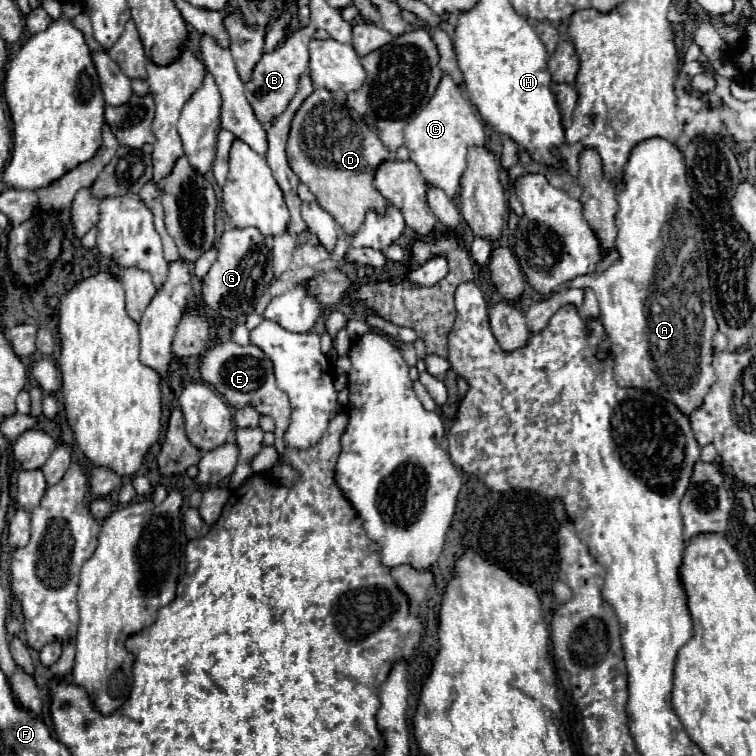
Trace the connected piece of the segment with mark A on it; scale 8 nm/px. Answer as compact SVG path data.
M643 140L629 156L629 162L623 170L623 186L619 188L619 210L615 216L615 224L619 228L615 242L619 258L601 274L579 276L571 280L571 286L589 286L597 294L601 306L601 324L609 338L609 350L615 358L615 382L621 388L641 388L651 392L675 404L685 416L689 416L703 404L705 394L715 382L715 372L711 366L711 342L717 332L717 322L711 310L709 280L705 280L701 214L689 196L683 154L667 140Z

